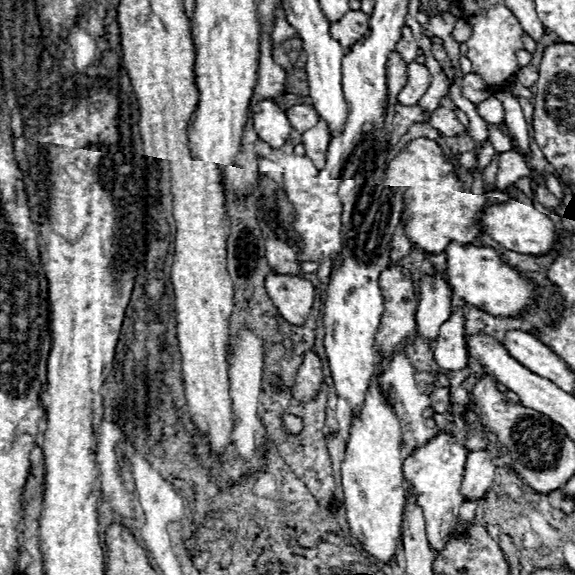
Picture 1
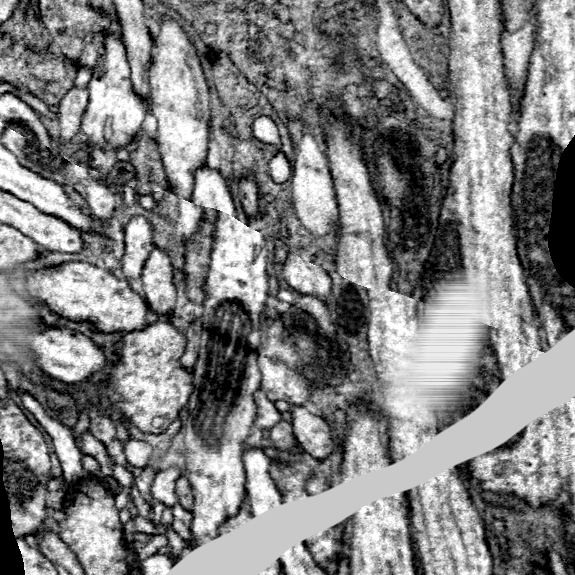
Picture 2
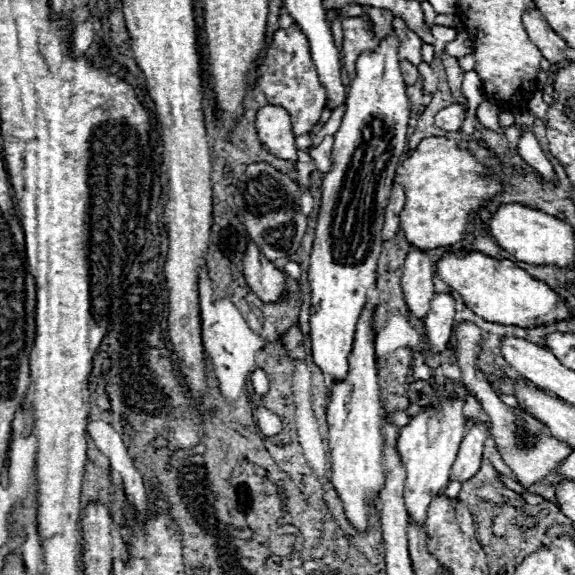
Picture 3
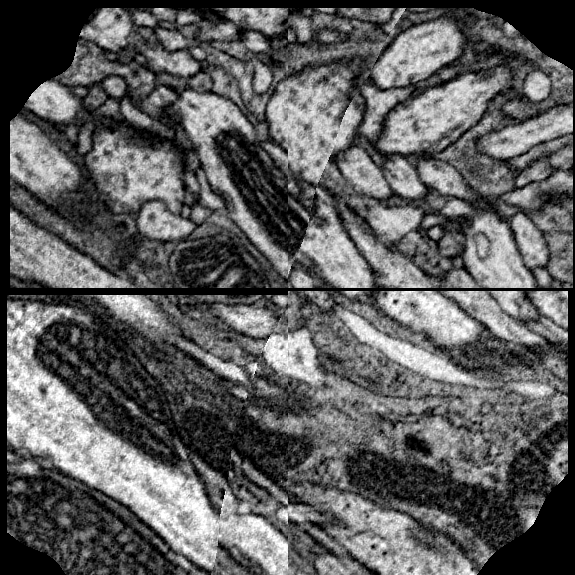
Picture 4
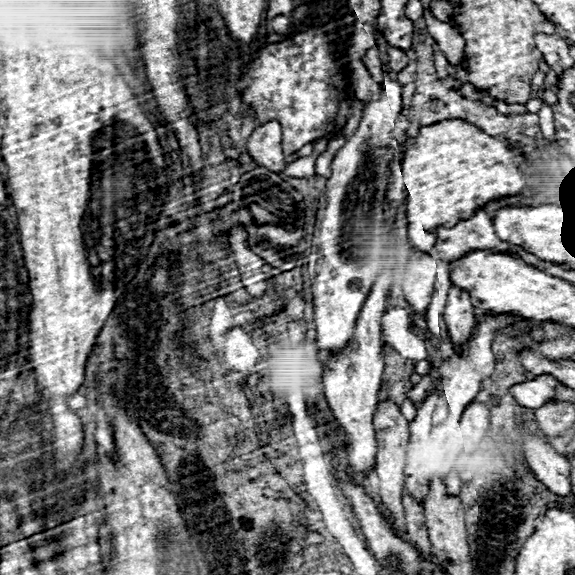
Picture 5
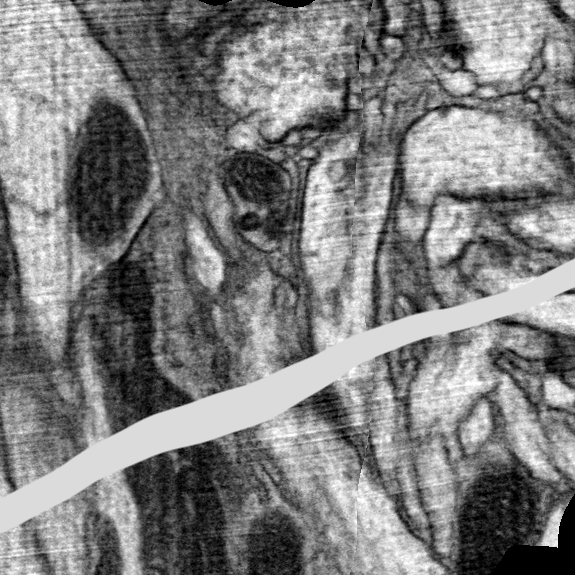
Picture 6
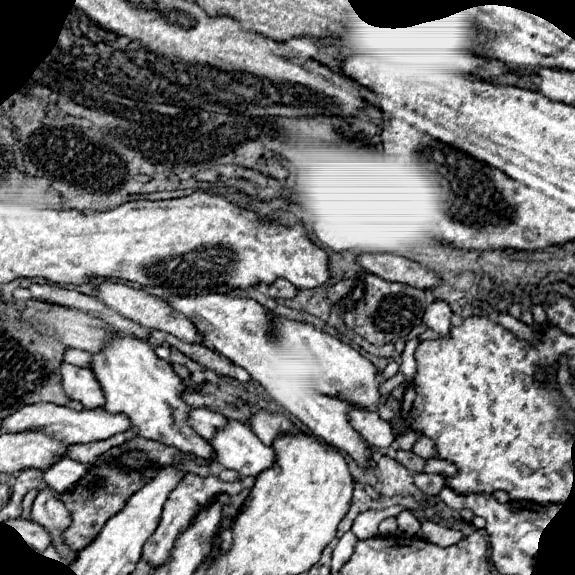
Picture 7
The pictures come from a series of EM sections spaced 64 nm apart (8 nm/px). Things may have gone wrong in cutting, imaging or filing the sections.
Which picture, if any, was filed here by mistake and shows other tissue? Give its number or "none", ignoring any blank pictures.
none

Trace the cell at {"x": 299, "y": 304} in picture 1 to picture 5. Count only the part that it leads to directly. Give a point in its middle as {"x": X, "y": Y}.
{"x": 256, "y": 282}

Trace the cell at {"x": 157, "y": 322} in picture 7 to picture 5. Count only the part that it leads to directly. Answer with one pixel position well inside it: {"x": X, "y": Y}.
{"x": 392, "y": 432}

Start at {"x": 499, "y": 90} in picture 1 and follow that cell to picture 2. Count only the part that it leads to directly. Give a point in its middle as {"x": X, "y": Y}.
{"x": 69, "y": 456}

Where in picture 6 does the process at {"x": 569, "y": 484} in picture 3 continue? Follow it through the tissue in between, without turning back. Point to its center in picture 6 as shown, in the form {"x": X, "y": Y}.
{"x": 526, "y": 436}

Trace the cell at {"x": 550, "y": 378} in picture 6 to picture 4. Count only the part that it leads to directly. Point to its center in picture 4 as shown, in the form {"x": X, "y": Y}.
{"x": 539, "y": 170}

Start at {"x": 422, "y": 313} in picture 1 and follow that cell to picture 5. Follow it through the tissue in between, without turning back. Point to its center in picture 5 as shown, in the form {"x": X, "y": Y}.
{"x": 420, "y": 275}

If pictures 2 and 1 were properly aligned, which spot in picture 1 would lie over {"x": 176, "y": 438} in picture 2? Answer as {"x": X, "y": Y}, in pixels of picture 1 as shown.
{"x": 402, "y": 127}

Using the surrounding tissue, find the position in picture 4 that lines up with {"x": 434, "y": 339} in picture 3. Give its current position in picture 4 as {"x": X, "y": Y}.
{"x": 423, "y": 201}

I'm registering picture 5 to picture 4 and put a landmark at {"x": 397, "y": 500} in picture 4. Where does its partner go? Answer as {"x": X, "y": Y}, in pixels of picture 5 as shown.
{"x": 191, "y": 529}

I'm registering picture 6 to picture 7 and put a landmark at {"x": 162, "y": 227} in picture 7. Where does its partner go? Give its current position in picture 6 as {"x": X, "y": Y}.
{"x": 297, "y": 455}

